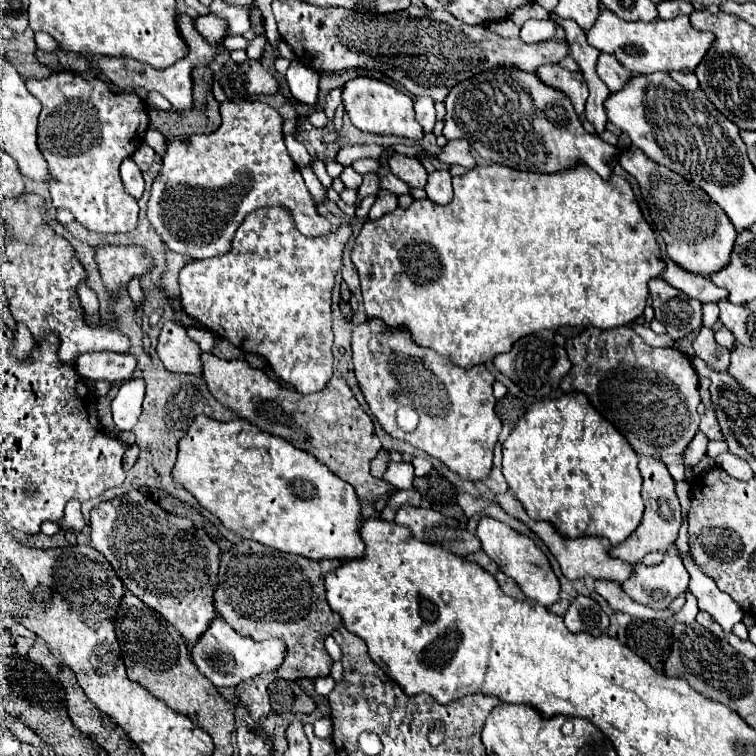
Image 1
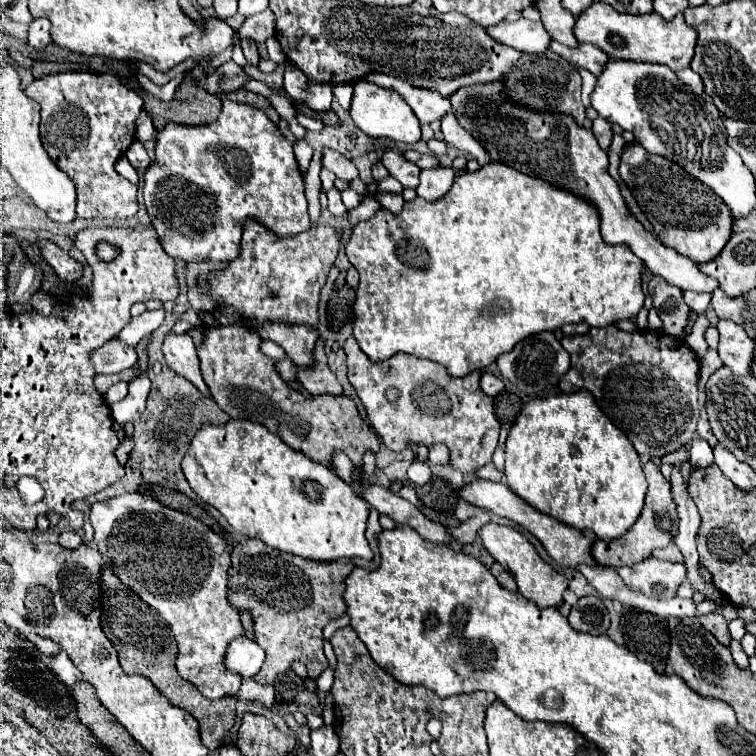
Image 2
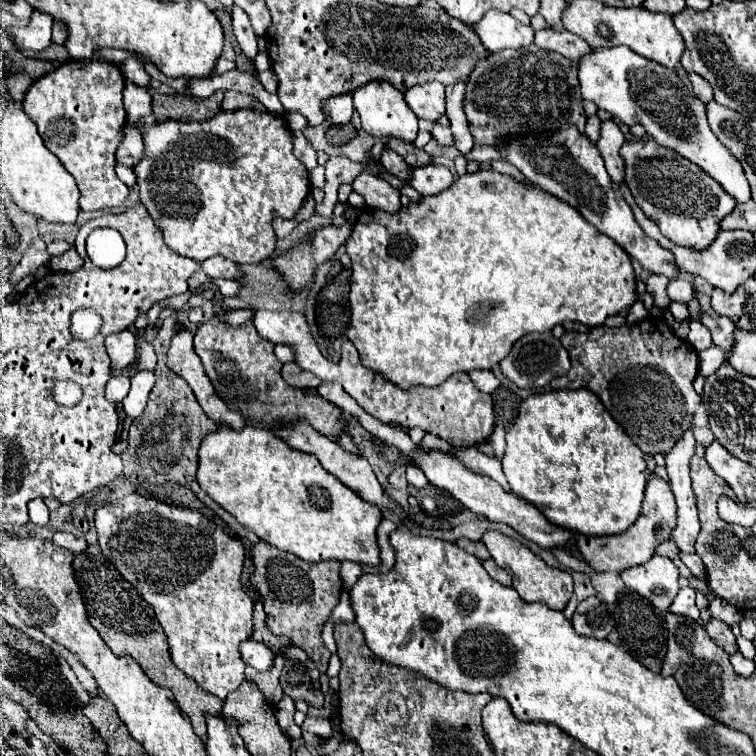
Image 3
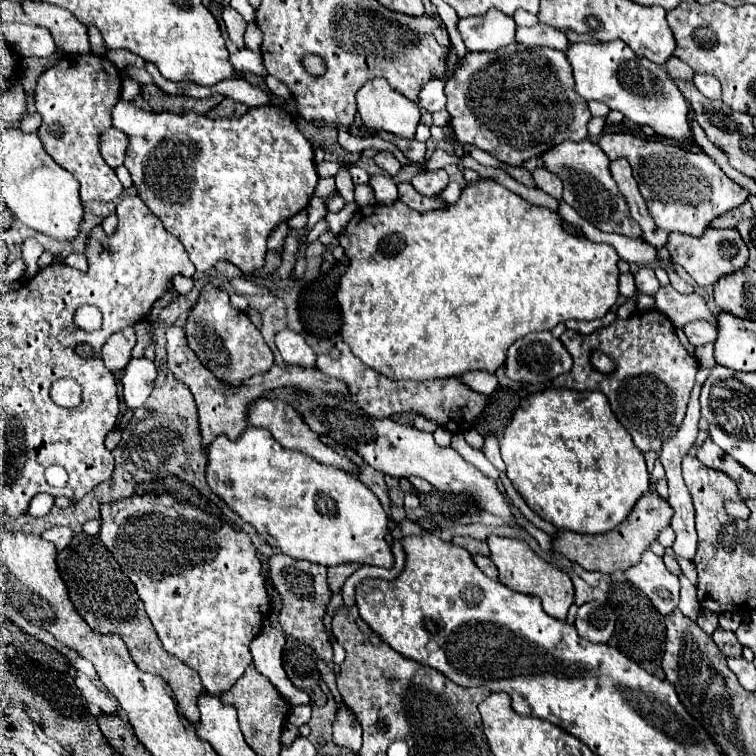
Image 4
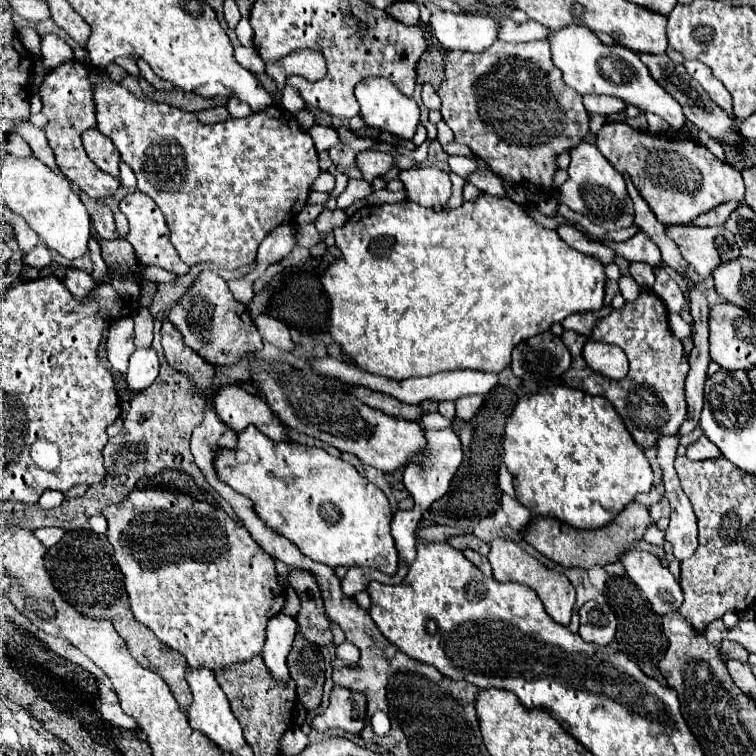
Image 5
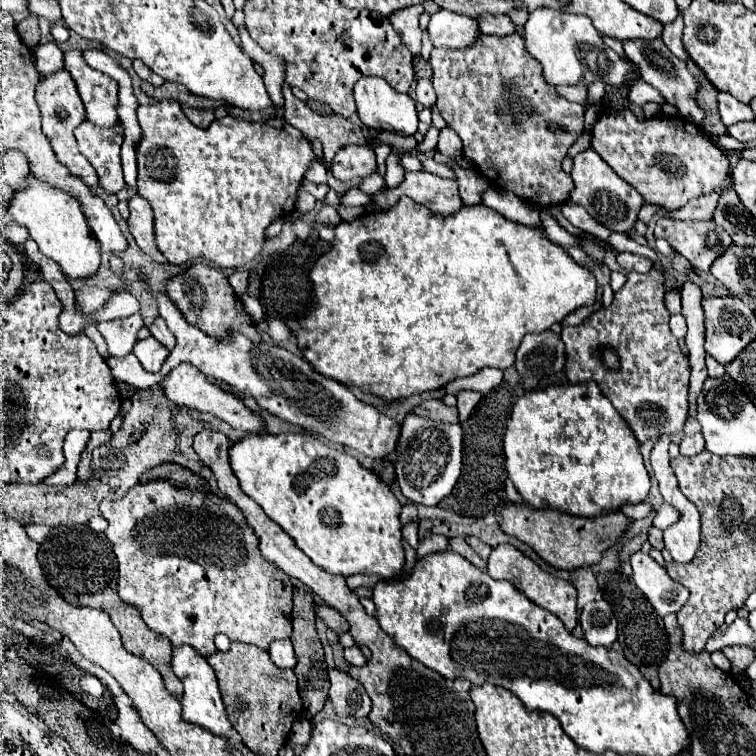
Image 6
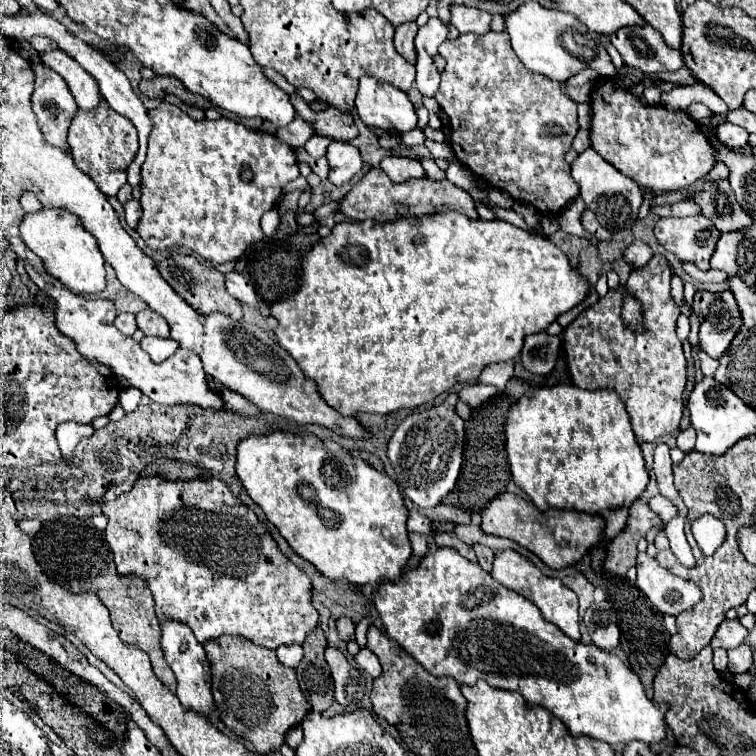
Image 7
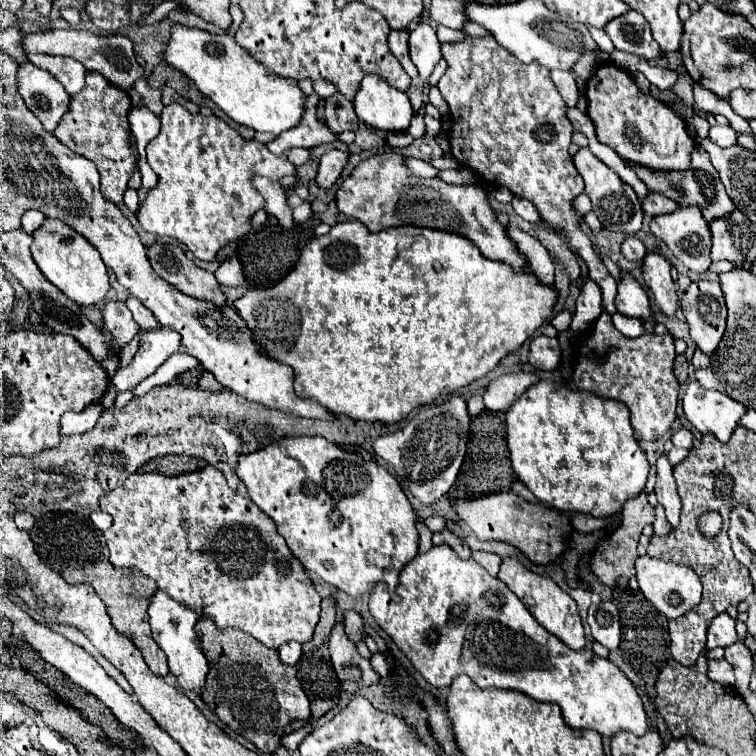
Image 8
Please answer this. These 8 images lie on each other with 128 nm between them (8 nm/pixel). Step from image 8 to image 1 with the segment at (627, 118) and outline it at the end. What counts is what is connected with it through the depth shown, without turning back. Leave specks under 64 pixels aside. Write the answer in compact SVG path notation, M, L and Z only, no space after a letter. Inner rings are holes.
M630 146L620 154L620 166L628 174L632 174L632 178L636 178L652 222L664 238L668 256L676 264L704 276L710 276L712 272L718 272L720 268L724 268L724 264L728 264L728 256L736 240L736 230L722 208L712 202L702 188L684 180L670 168L656 164L636 146Z

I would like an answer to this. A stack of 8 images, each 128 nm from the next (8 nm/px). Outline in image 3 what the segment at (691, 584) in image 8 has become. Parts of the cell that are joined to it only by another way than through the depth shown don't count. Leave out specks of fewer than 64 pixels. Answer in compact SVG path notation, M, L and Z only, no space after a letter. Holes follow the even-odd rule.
M654 554L646 564L624 570L624 584L666 612L678 594L678 568L670 558Z

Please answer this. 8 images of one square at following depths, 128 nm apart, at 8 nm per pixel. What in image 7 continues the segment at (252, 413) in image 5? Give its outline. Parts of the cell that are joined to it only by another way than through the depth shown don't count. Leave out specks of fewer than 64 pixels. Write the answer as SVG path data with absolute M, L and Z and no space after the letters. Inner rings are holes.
M8 238L8 254L12 258L20 258L24 262L24 268L30 276L30 280L42 288L54 302L54 322L56 328L64 334L70 336L84 358L108 366L116 376L126 378L130 386L140 388L142 394L146 394L150 400L166 406L176 406L176 404L196 404L202 408L222 408L222 400L216 392L212 392L204 380L204 370L202 362L194 352L178 348L176 354L172 354L168 360L154 364L150 356L136 344L132 338L126 338L114 328L114 318L116 310L114 304L108 300L86 300L84 296L76 296L72 292L64 292L52 276L44 276L44 268L40 268L40 262L32 252L28 252L26 244L22 238Z

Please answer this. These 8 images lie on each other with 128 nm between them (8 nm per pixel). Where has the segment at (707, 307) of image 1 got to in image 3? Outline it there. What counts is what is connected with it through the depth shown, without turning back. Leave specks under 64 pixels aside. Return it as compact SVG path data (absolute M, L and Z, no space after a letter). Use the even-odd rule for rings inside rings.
M681 278L669 281L667 285L667 294L670 298L680 300L680 302L690 302L692 296L696 296L694 290L692 290L692 286Z

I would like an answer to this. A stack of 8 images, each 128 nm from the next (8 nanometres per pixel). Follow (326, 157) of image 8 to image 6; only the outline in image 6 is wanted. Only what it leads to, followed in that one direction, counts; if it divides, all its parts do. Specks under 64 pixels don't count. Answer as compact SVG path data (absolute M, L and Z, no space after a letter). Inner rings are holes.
M344 146L336 152L332 174L340 182L348 182L352 178L366 178L376 170L374 150L368 146Z

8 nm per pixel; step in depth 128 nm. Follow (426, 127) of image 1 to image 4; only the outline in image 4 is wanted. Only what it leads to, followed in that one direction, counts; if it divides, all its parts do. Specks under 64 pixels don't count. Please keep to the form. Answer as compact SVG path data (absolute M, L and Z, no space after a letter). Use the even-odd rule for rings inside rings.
M428 82L428 84L420 90L420 104L422 104L428 112L444 110L444 106L446 106L444 82Z

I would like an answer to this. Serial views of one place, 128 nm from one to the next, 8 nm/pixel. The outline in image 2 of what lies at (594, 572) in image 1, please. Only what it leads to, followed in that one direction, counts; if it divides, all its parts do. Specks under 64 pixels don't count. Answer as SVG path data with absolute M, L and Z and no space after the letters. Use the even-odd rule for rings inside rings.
M476 478L476 480L460 486L460 496L466 502L478 506L478 508L486 508L492 514L504 516L504 518L520 524L522 528L526 528L530 534L534 534L542 542L542 546L546 548L548 556L554 558L560 566L578 566L578 564L590 564L590 566L594 566L596 564L596 560L590 554L590 548L596 542L596 536L592 536L592 532L588 532L588 530L576 530L572 526L556 522L552 516L544 516L542 512L538 512L530 504L526 504L520 496L516 496L506 484L496 484L496 482L488 482L488 480Z

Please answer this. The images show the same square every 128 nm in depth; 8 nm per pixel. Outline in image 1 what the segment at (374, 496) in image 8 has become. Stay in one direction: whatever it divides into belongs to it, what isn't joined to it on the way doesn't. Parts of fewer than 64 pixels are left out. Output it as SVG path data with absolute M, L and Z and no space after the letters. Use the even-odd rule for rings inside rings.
M198 416L178 444L178 460L172 472L176 482L192 492L206 510L240 538L256 540L280 552L298 554L310 560L352 560L364 556L364 542L360 538L362 506L354 488L332 474L312 454L298 450L246 420L216 422L208 416Z

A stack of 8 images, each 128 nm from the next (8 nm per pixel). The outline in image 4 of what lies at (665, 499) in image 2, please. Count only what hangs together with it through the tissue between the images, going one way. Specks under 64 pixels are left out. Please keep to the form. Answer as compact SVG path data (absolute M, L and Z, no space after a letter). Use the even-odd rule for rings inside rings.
M648 492L636 502L628 518L612 532L590 536L590 534L576 534L570 530L558 530L556 538L552 538L552 550L580 564L584 570L596 570L602 574L622 572L640 560L642 552L650 546L650 542L658 538L658 532L670 524L670 518L672 518L672 506L660 500L658 494Z

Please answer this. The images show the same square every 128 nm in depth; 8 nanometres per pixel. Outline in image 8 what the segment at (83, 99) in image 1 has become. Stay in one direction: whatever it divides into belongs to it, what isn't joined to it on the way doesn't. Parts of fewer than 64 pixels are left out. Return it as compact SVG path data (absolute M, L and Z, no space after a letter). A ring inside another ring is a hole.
M22 62L18 68L18 92L26 106L42 120L48 132L54 132L56 124L68 110L70 94L64 86L48 72Z

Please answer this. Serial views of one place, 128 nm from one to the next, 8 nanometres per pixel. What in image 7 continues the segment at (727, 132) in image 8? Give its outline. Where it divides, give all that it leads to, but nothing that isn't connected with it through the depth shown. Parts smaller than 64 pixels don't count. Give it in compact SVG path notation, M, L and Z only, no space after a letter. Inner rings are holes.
M722 122L716 128L716 138L728 148L744 148L748 144L748 132L736 124Z

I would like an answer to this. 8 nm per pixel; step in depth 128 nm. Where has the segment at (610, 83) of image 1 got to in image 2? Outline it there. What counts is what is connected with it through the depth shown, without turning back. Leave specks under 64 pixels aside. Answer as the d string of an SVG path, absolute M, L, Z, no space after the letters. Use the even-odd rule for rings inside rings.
M552 40L550 42L550 50L554 50L556 54L560 54L570 64L574 64L578 68L580 66L586 68L594 76L600 76L600 64L604 64L604 60L608 60L608 56L600 48L596 48L592 44L582 44L582 42L578 46L570 48L570 46L564 46L564 44Z

